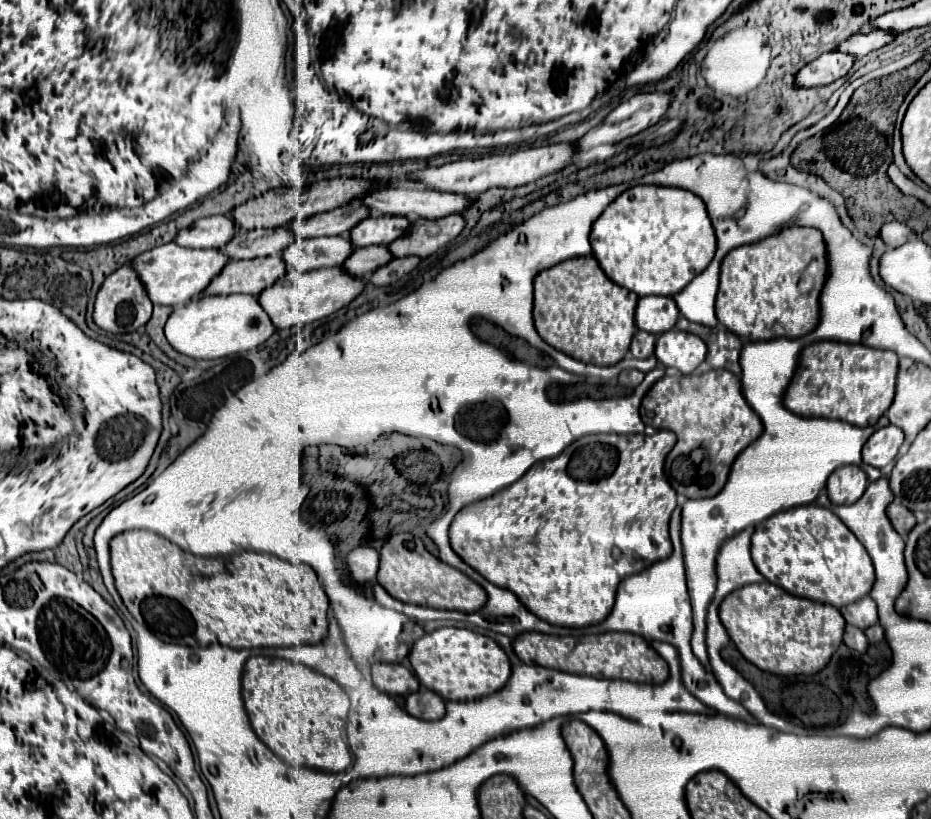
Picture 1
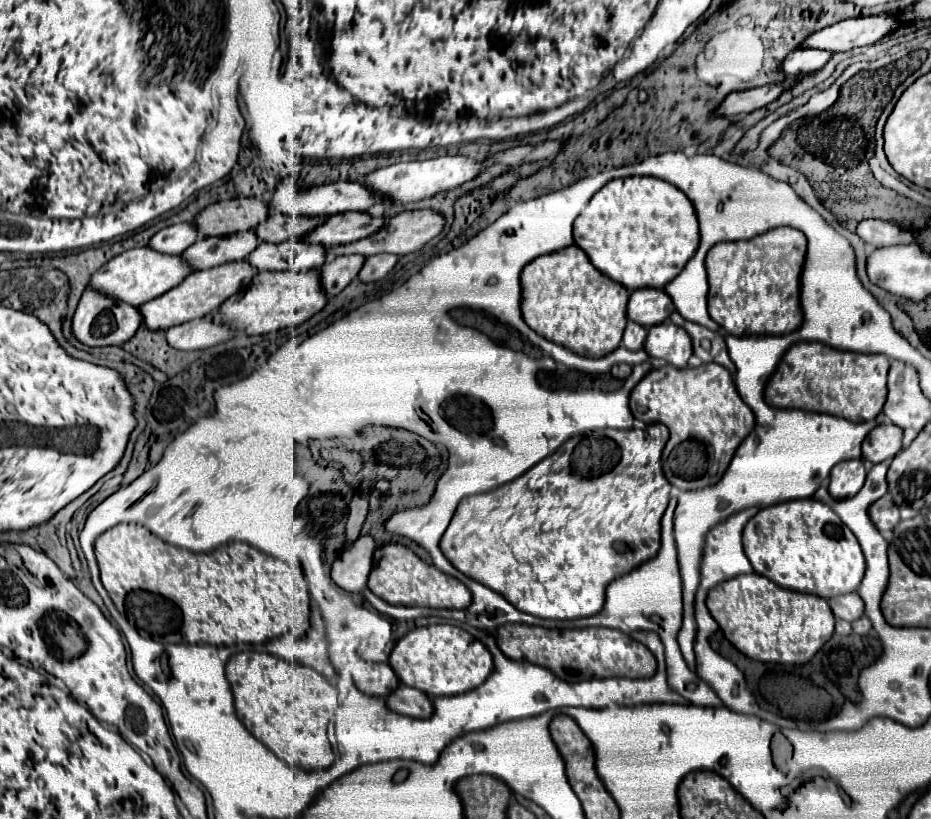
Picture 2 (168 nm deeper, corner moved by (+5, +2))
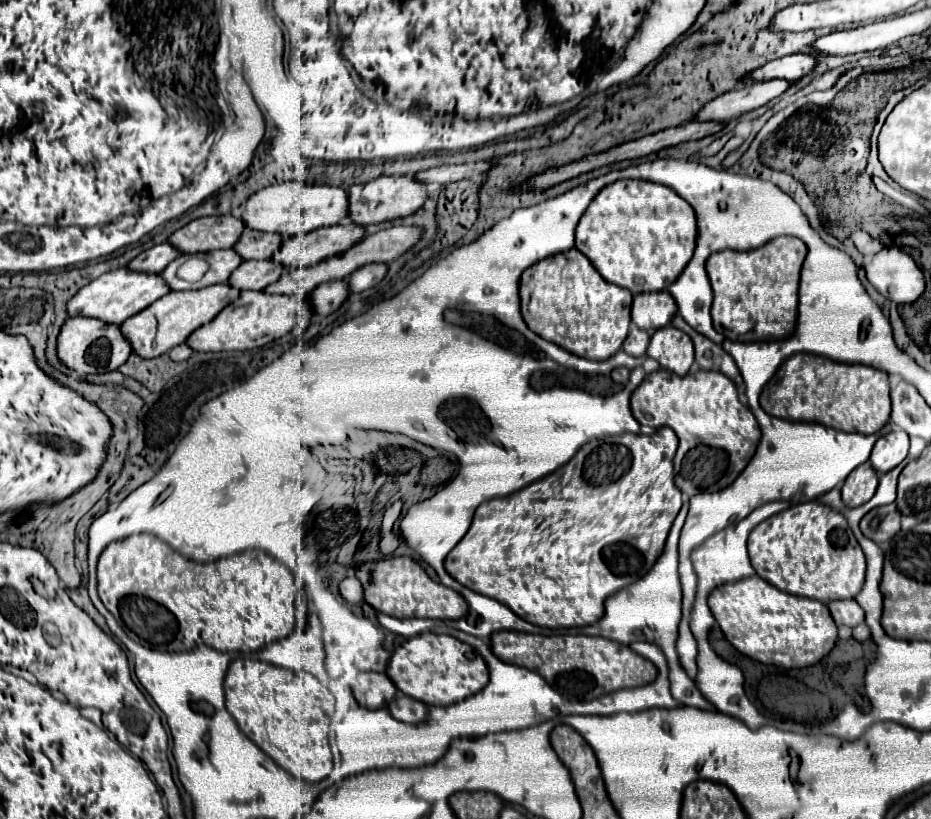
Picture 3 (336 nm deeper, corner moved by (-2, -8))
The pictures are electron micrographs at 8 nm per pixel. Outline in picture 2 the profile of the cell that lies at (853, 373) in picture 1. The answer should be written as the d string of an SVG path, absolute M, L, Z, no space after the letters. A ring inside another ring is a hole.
M797 342L781 358L765 388L765 402L777 408L799 408L841 416L851 422L873 420L887 396L889 360L883 354L845 352L821 342Z

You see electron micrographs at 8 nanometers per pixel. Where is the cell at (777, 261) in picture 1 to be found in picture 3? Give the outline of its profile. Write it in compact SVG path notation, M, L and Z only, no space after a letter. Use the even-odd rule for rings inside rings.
M780 236L756 250L722 250L712 254L706 260L706 272L714 294L714 330L734 342L788 338L796 326L798 280L806 252L808 250L802 240Z

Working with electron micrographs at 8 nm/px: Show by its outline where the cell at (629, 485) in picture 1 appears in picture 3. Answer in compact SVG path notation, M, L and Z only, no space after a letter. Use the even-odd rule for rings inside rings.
M660 428L652 436L644 434L620 434L620 436L610 436L602 440L592 440L580 448L580 452L562 468L556 472L532 482L530 486L504 496L504 498L492 498L484 502L484 506L478 506L474 520L472 520L472 530L464 536L464 542L452 550L452 554L446 556L446 570L452 578L456 578L462 586L468 586L470 590L476 590L488 598L496 598L498 602L506 604L514 614L518 614L522 620L536 624L536 626L546 626L546 628L558 628L558 626L588 626L592 622L600 620L600 614L604 614L604 600L622 590L624 586L630 586L632 582L640 580L648 570L654 566L656 558L660 556L660 550L664 548L668 530L682 506L680 500L680 490L674 484L674 454L678 448L678 438L672 428Z

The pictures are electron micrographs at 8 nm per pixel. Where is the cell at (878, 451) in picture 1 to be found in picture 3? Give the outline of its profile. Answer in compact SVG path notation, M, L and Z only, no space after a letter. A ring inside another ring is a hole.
M894 430L894 432L884 434L876 440L870 462L876 472L886 474L906 458L908 448L910 448L908 434L904 430Z

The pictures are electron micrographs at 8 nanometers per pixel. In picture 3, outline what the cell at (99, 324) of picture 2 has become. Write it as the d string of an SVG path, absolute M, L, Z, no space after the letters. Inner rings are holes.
M70 318L62 324L58 340L56 340L56 356L58 360L82 374L106 374L112 370L118 370L130 356L132 348L128 346L128 342L124 340L124 336L120 334L118 326L104 326L104 322L96 322L94 318Z

